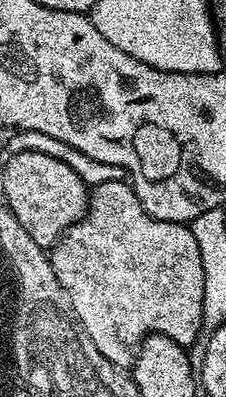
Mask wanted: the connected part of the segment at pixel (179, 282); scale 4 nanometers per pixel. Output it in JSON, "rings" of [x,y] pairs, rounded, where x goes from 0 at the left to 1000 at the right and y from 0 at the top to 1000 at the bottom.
{"rings":[[[535,456],[465,458],[412,471],[381,539],[327,569],[301,572],[288,589],[257,602],[257,612],[217,632],[217,645],[230,680],[248,685],[248,705],[265,705],[283,736],[301,736],[345,814],[372,826],[372,836],[389,836],[407,866],[425,866],[425,877],[442,877],[442,887],[478,907],[496,907],[496,917],[544,927],[588,924],[593,909],[611,902],[611,882],[668,841],[721,841],[779,866],[841,877],[854,874],[854,861],[872,856],[876,839],[898,839],[903,665],[885,665],[885,622],[867,617],[867,594],[850,594],[836,567],[801,559],[730,559],[677,549],[619,514],[611,496],[593,491],[588,466]]]}

